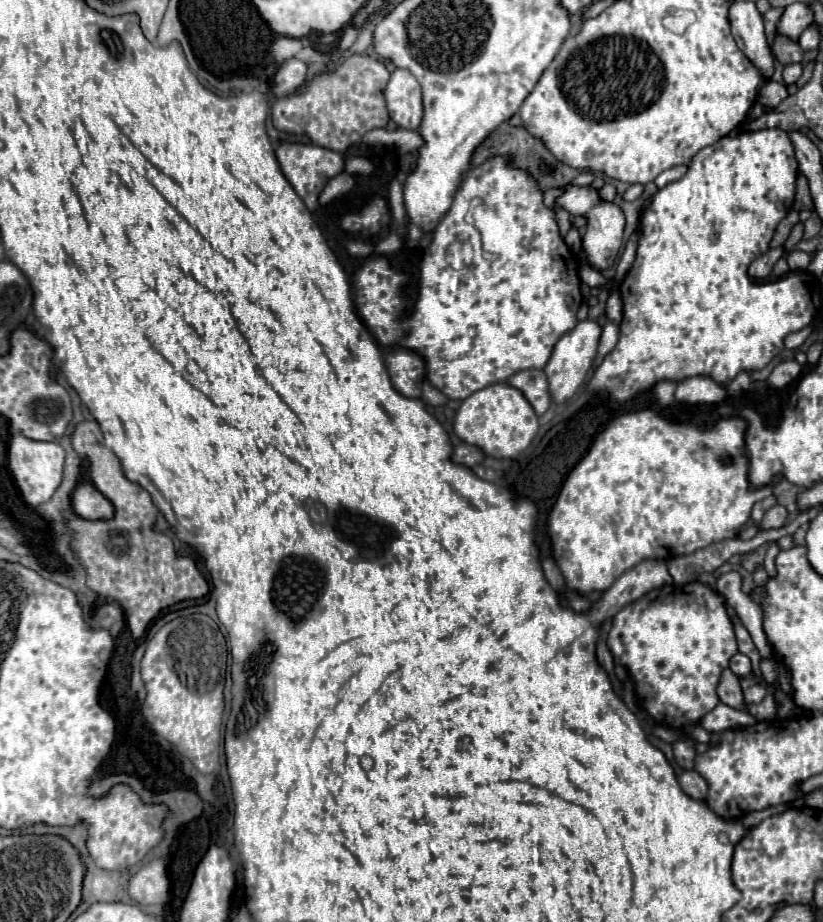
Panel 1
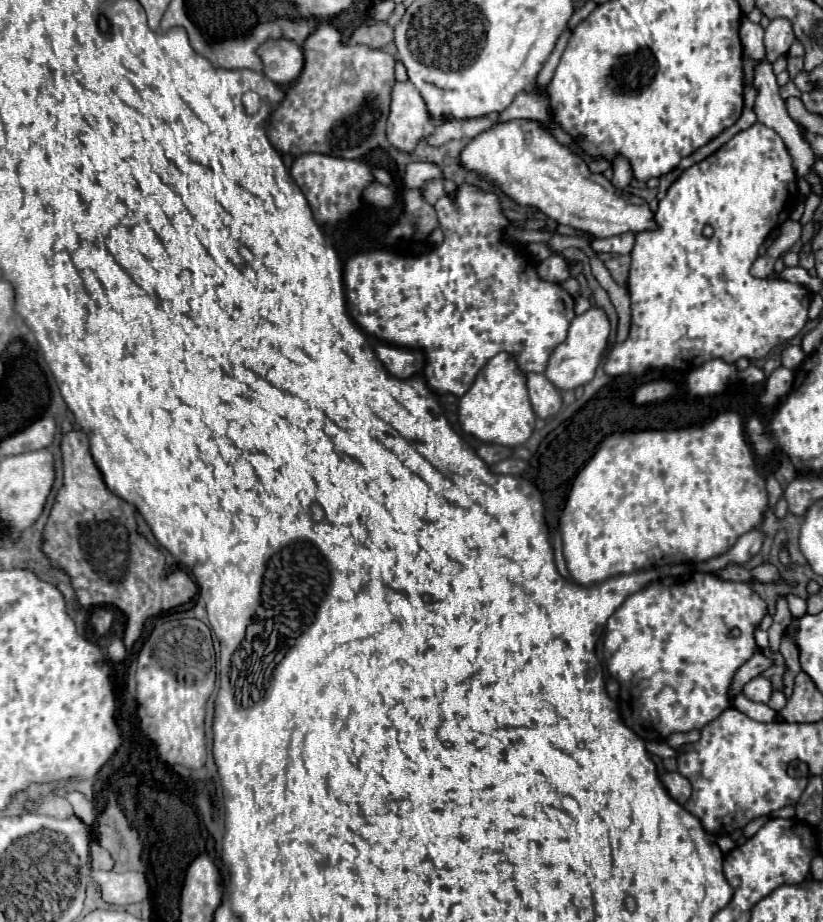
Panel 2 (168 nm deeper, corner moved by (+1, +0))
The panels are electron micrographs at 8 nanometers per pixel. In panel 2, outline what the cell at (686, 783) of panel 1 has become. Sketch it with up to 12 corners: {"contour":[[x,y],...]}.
{"contour":[[680,773],[662,775],[662,783],[680,805],[690,799],[692,785]]}

